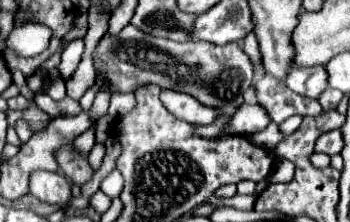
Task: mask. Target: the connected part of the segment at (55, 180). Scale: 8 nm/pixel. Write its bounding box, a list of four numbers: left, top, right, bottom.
[28,170,72,206]

